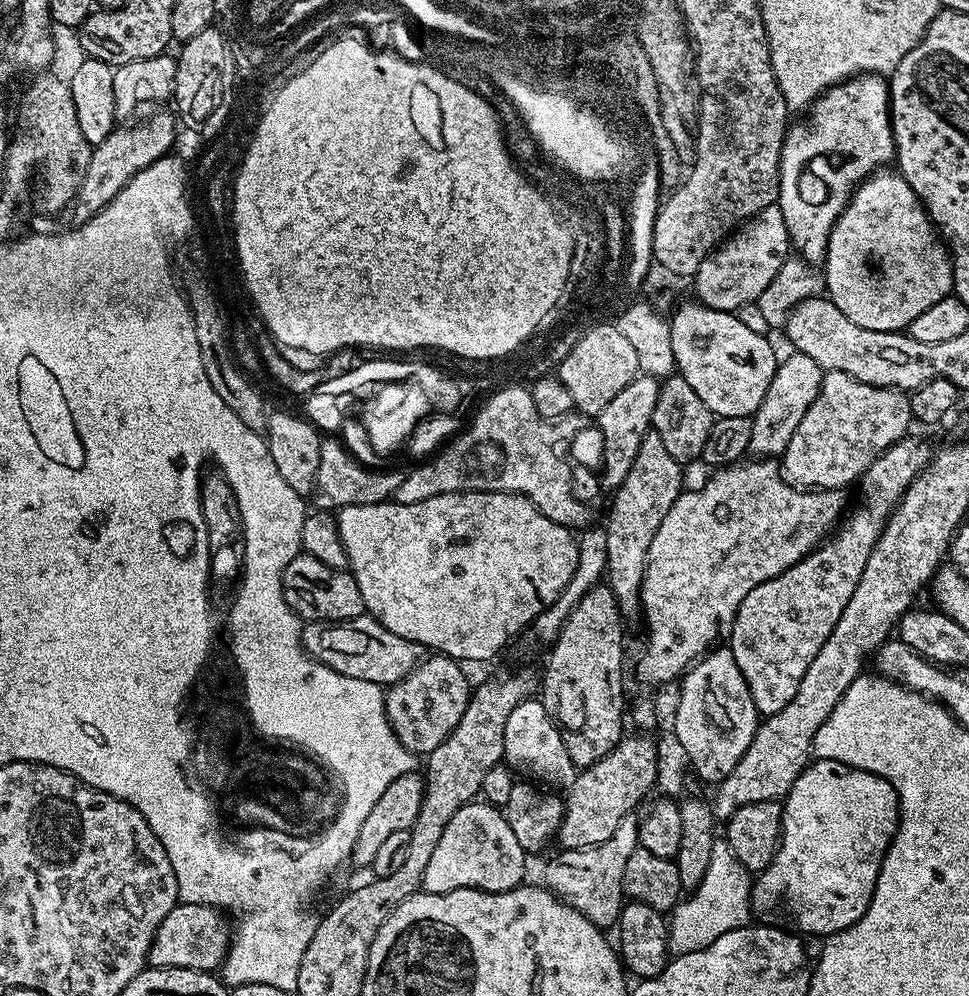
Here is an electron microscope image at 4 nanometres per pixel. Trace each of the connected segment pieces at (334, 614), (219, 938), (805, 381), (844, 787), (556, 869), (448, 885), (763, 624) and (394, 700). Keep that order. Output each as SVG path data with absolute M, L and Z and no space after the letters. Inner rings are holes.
M303 550L290 562L290 566L286 566L284 597L290 610L304 622L351 622L354 617L363 616L366 612L362 602L362 590L358 590L358 582L351 571L326 566L326 562L320 562L318 558L314 558L309 552Z
M177 903L162 918L156 936L148 951L148 964L154 968L193 968L199 972L212 972L223 965L230 947L228 924L221 913L210 904Z
M793 351L791 355L789 360L781 359L777 363L774 378L766 390L766 398L762 398L762 406L752 416L748 452L753 457L783 457L786 446L790 446L790 438L794 438L794 430L798 430L798 422L802 422L806 410L810 410L810 402L818 398L818 390L824 381L824 369L814 362L814 358L806 358L806 354Z
M813 759L800 771L782 803L780 845L770 866L752 880L751 911L759 923L773 928L782 928L793 934L809 932L812 936L827 938L833 932L846 930L866 914L884 855L900 824L900 799L886 778L875 776L855 764Z
M635 815L622 818L618 830L598 846L569 848L557 851L557 856L544 868L543 887L555 892L564 903L577 908L583 916L590 918L601 930L615 925L620 910L626 903L624 895L624 871L630 854L640 843L640 820Z
M487 802L464 804L446 822L442 839L434 849L430 862L426 862L423 891L446 894L450 890L477 888L483 892L505 892L517 888L525 879L524 859L526 853L518 846L510 822L506 822L503 811Z
M905 438L890 446L865 470L858 481L860 508L853 512L851 509L843 517L834 534L836 540L827 539L794 566L754 586L754 590L742 598L732 623L730 647L761 717L778 714L778 710L794 698L798 682L802 674L806 674L806 666L814 662L818 650L822 650L842 617L871 551L888 525L889 516L912 481L927 468L930 451L912 439Z
M432 654L421 660L413 672L387 689L384 709L398 742L413 754L435 750L452 733L468 705L470 684L459 663L451 656Z

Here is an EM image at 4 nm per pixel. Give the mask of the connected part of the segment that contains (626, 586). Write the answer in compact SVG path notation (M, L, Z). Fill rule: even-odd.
M649 430L642 438L642 446L638 446L638 458L634 458L634 466L630 466L630 474L615 489L616 498L612 502L612 510L606 523L606 554L608 570L606 583L614 590L618 598L620 614L625 618L641 611L640 591L644 585L644 572L648 569L648 551L650 542L654 542L654 534L658 534L658 526L662 526L662 518L670 506L674 506L685 487L682 465L670 458L666 446L662 446L662 438Z

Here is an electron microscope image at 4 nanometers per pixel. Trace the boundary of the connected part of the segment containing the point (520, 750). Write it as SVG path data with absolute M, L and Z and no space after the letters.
M536 698L524 700L510 712L503 734L503 752L505 763L509 767L528 772L538 777L539 779L534 778L539 783L552 788L567 790L578 771L565 751L560 732L549 719L543 703Z

